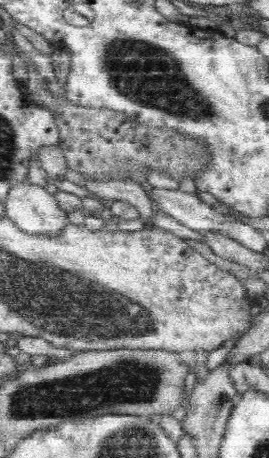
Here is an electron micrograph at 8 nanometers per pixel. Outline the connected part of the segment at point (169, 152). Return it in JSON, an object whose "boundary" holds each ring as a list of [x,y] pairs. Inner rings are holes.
{"boundary":[[[34,68],[28,70],[28,79],[22,83],[22,89],[29,94],[33,103],[50,111],[59,134],[58,147],[68,171],[76,173],[84,185],[95,181],[141,184],[141,177],[149,179],[153,173],[167,175],[181,185],[187,179],[199,179],[215,165],[214,148],[209,140],[177,128],[139,122],[122,111],[83,106],[69,100],[66,95],[57,97],[49,91],[49,81]]]}

